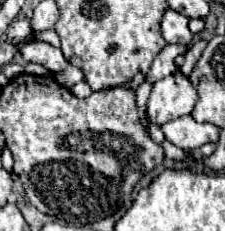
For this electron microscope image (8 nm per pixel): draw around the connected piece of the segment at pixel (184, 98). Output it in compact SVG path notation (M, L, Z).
M174 72L152 86L148 98L148 116L152 122L162 126L168 120L190 114L198 102L198 88L182 72Z

